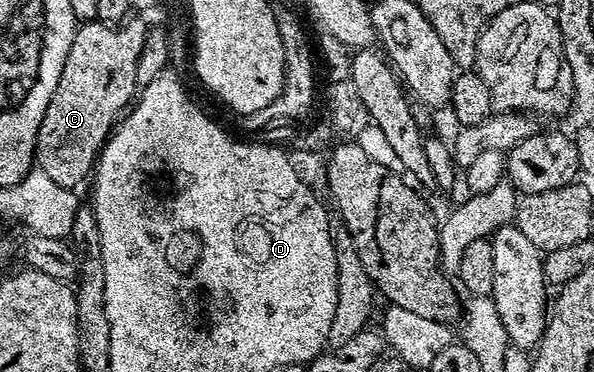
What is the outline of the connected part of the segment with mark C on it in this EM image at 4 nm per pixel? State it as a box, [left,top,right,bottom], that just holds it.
[35,19,149,190]

